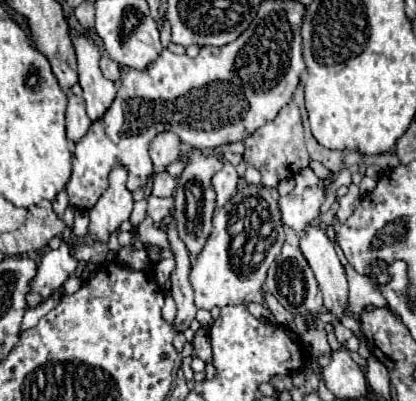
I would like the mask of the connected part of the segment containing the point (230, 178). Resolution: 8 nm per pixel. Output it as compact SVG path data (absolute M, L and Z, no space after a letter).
M224 160L224 168L220 172L216 172L214 178L212 178L212 186L218 194L216 208L220 208L220 206L224 206L226 202L232 200L232 194L236 194L236 184L238 184L236 168L228 160Z

